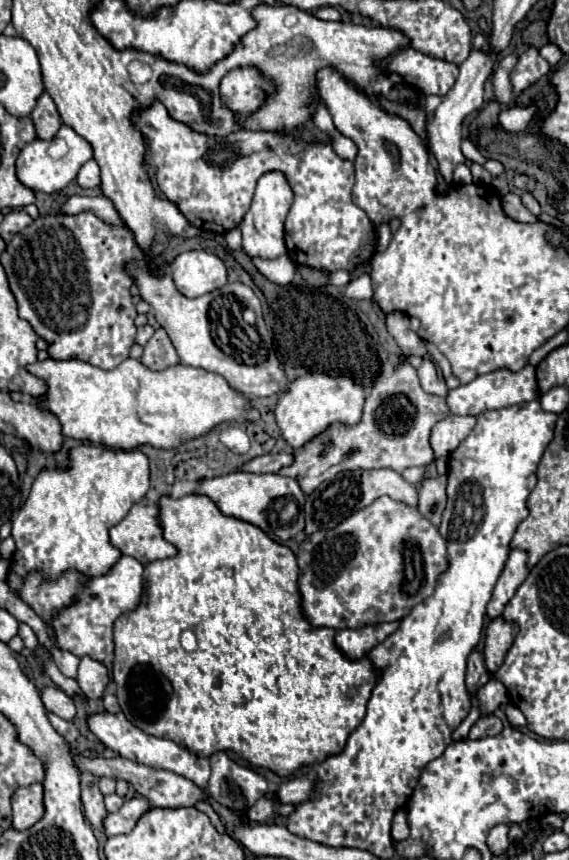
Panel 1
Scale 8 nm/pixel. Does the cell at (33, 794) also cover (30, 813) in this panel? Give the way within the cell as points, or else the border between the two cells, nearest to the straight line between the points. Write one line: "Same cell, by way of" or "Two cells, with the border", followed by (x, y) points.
Same cell, by way of (34, 809)

